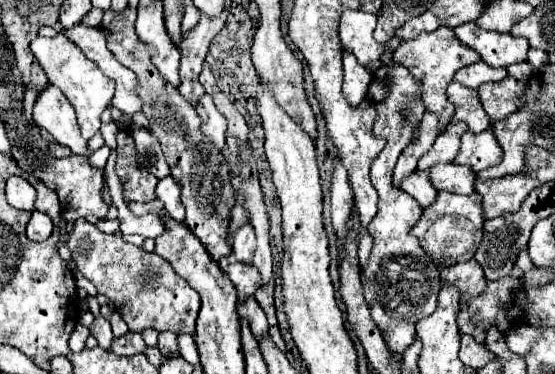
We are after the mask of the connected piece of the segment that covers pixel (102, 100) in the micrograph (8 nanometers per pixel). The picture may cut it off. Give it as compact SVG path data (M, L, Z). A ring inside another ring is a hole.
M59 31L51 39L37 37L31 43L31 51L37 57L37 61L41 63L41 67L45 69L49 83L59 87L63 91L63 95L69 97L69 101L77 113L81 135L83 135L83 139L89 141L101 127L101 113L111 105L111 99L115 93L115 81L107 79L105 73L91 59L87 59L79 47L63 35L63 31Z

